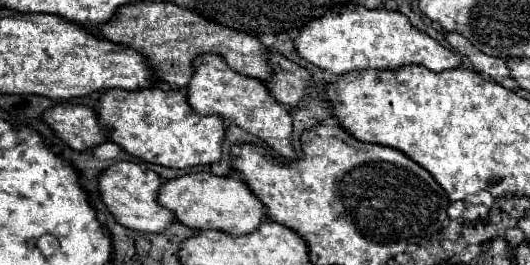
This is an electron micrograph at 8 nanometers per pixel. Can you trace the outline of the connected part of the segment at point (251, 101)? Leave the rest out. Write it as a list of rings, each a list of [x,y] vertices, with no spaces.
[[[205,54],[205,57],[197,59],[195,73],[193,73],[193,79],[191,79],[189,91],[187,91],[187,99],[197,113],[221,115],[225,119],[231,119],[241,129],[261,137],[279,155],[283,155],[287,159],[295,159],[291,109],[281,105],[271,95],[271,91],[267,89],[267,85],[263,81],[233,71],[224,62],[223,57],[216,54]]]

